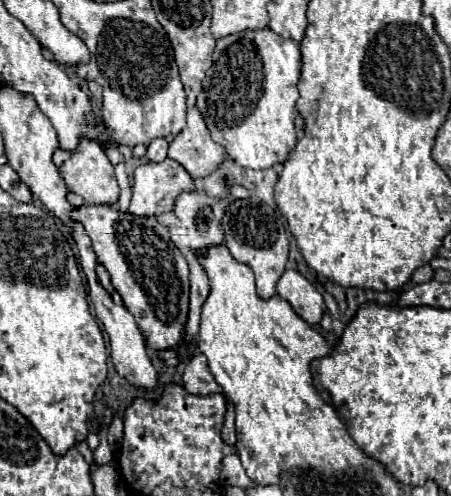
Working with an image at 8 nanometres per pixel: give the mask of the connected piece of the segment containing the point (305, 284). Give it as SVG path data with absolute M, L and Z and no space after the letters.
M286 270L276 284L278 296L288 300L296 314L308 324L318 324L324 314L322 294L296 270Z

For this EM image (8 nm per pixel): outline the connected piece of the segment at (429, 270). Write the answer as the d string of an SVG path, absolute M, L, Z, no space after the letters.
M429 265L422 266L414 272L410 283L412 283L413 285L421 284L431 280L433 276L434 269L432 267L430 267Z

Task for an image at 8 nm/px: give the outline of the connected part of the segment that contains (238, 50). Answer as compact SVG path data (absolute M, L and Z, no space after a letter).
M270 28L264 30L246 30L238 34L230 34L216 42L216 50L212 54L212 66L202 80L202 92L196 98L196 106L204 116L210 136L218 142L228 158L232 158L238 166L264 170L274 164L284 164L290 152L296 148L296 100L298 94L298 78L300 78L300 44L294 40L286 40L274 34Z

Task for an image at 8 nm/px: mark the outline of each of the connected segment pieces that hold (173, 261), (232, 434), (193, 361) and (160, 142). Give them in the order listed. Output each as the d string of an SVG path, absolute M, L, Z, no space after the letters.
M82 204L72 208L70 218L84 226L84 232L90 236L92 250L96 254L98 264L102 264L112 280L114 290L122 296L124 306L134 316L138 328L142 330L146 344L150 350L158 352L164 348L176 348L182 342L184 322L188 318L188 262L184 260L182 252L170 240L168 228L158 224L156 218L148 216L134 216L130 212L120 212L108 204Z
M228 402L228 410L226 410L226 422L222 428L222 438L226 444L234 444L236 442L236 428L234 428L234 408Z
M196 354L188 360L186 376L182 374L182 380L184 380L184 388L192 394L198 394L198 396L222 392L222 388L216 384L214 376L208 370L208 362L206 362L204 354Z
M154 138L152 142L150 142L150 146L148 146L148 152L146 152L146 156L148 156L148 160L152 160L152 162L160 162L160 160L164 160L168 154L168 142L164 140L164 138Z

